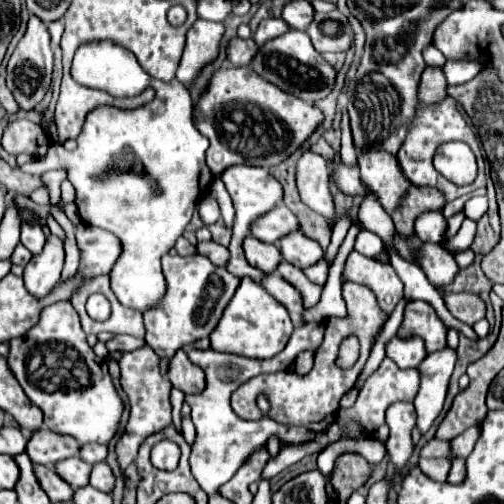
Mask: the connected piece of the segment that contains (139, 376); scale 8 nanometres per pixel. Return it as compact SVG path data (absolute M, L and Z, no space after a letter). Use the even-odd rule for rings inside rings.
M143 346L133 352L125 352L123 358L119 360L119 366L121 366L121 386L127 392L129 402L131 402L131 418L129 418L125 434L117 442L117 460L119 460L121 468L127 468L137 458L139 446L147 436L171 426L169 392L173 386L167 378L161 376L159 356L149 346Z

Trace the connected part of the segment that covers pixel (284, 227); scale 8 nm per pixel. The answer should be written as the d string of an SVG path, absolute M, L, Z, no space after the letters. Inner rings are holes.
M281 204L279 208L271 210L263 220L257 220L255 228L251 228L251 234L255 238L259 238L261 242L277 244L283 236L287 236L289 232L295 232L295 230L299 230L297 216Z

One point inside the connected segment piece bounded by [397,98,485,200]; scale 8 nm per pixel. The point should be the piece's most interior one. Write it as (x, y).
(438, 123)

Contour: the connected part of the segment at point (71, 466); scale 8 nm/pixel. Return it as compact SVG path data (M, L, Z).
M81 458L63 460L63 464L57 464L57 472L63 476L63 480L67 480L77 490L77 488L83 488L89 484L91 464L87 464Z

